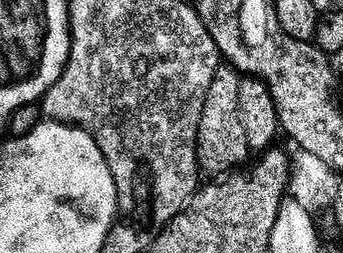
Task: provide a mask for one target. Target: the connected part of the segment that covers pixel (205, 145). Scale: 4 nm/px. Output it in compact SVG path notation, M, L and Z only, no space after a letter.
M222 66L215 74L211 86L205 91L205 101L203 102L201 121L197 131L197 163L202 173L210 172L213 175L210 177L213 178L221 178L232 173L238 166L244 165L241 163L251 156L246 131L243 128L243 122L240 121L239 88L241 80L242 75L236 68Z

